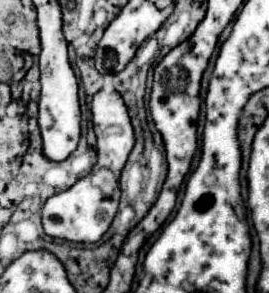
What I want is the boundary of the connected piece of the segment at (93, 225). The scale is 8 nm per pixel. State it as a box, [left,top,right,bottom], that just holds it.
[43,176,121,242]

